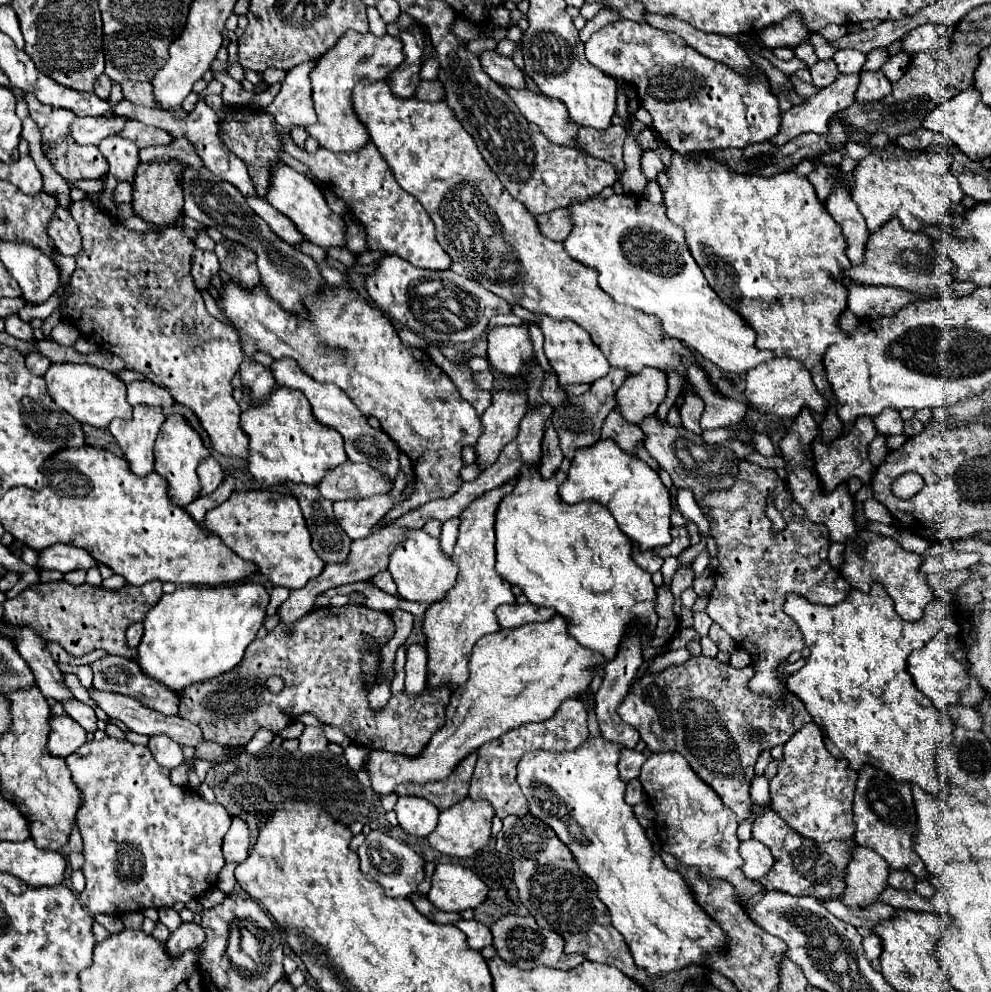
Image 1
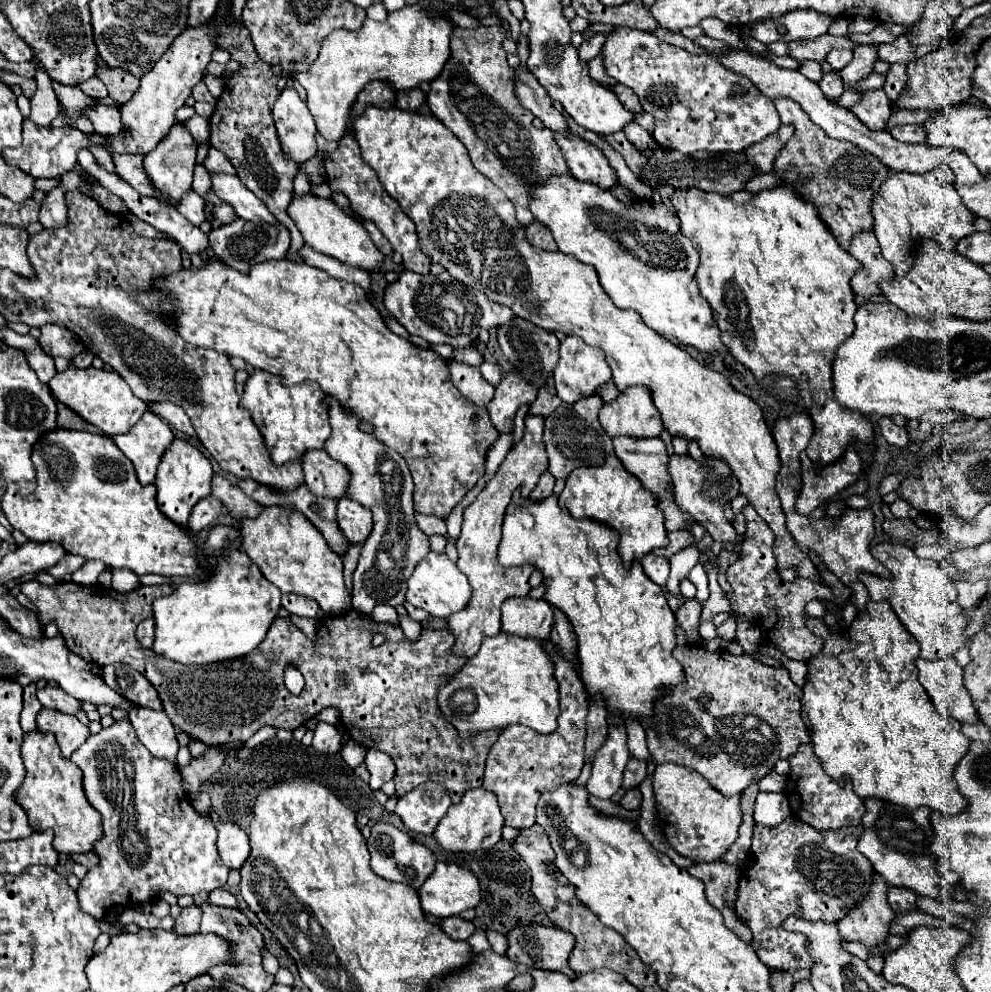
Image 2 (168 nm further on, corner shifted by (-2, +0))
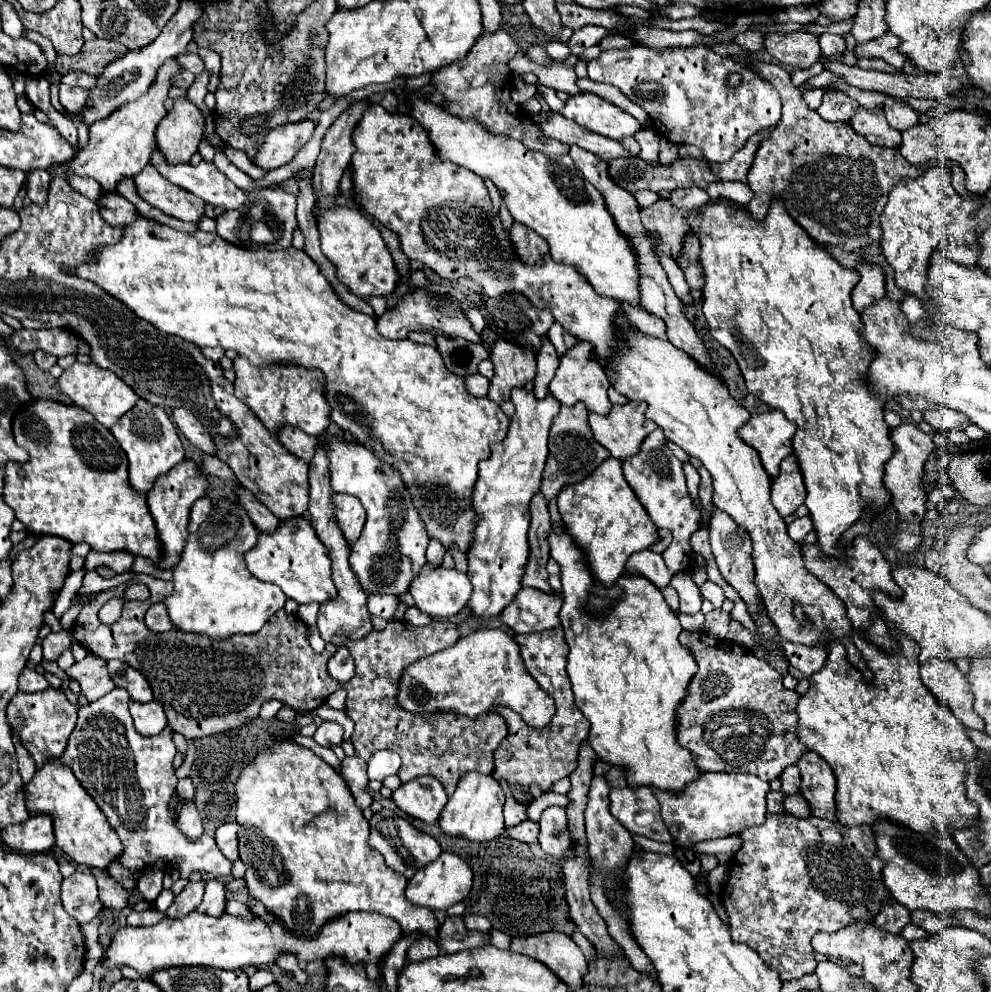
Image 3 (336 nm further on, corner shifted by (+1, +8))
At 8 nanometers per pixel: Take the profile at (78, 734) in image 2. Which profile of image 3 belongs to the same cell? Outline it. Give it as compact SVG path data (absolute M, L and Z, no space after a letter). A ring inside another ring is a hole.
M48 688L48 690L36 692L36 694L18 692L12 698L12 702L8 704L8 722L10 722L12 730L20 734L24 746L36 760L38 768L50 756L62 756L68 736L72 734L72 730L76 726L76 720L78 720L78 708L68 702L64 692L60 692L56 688Z

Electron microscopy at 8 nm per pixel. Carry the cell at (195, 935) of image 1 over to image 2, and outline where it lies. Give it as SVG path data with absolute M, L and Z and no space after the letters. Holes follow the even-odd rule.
M191 904L183 908L183 912L175 918L175 932L177 934L197 934L201 922L201 908L197 904Z

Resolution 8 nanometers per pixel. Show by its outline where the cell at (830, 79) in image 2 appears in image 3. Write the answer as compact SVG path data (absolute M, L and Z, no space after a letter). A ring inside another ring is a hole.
M826 86L818 114L828 122L850 122L856 108L858 108L856 100L852 100L846 92Z

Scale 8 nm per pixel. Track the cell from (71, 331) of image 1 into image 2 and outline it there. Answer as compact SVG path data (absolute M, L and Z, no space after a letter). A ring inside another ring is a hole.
M71 364L65 372L55 374L51 378L49 388L59 402L69 406L73 412L77 412L81 418L85 418L93 426L97 426L107 436L125 434L131 426L137 424L137 420L147 410L147 404L139 400L137 396L133 396L131 388L119 374L107 372L107 370L95 370L93 366L87 370L79 370Z

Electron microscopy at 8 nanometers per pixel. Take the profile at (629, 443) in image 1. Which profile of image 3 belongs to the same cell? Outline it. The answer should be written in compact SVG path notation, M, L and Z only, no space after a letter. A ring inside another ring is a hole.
M656 428L650 436L644 438L640 444L640 450L636 456L628 456L624 462L624 476L630 488L636 492L642 506L648 510L652 522L656 528L670 528L672 532L672 544L662 552L670 572L680 572L686 568L692 568L692 548L690 548L690 534L698 530L698 518L700 512L694 506L688 490L686 490L686 478L682 472L682 462L672 454L672 450L666 446L664 432Z

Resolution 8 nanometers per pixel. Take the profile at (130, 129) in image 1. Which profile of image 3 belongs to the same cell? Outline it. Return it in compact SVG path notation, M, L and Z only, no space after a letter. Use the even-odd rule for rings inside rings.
M60 84L60 104L72 112L72 114L80 114L80 108L84 108L84 104L88 102L88 90L86 88L70 88L66 84Z

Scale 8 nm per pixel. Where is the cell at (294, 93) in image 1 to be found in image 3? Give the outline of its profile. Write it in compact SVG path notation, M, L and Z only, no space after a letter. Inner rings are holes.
M302 120L298 124L282 124L280 128L272 128L272 132L266 136L266 142L260 146L258 156L254 158L254 164L274 170L284 164L288 164L296 152L310 140L314 132L312 120Z

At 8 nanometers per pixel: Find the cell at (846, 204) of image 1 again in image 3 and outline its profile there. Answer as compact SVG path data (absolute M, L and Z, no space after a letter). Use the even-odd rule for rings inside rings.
M856 264L856 270L862 278L852 290L852 302L854 308L862 312L872 302L884 298L884 272L880 272L874 264Z

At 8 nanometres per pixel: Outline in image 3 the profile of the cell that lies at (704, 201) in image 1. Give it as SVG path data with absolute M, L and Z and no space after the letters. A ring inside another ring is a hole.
M718 198L716 202L708 202L708 204L700 206L698 212L688 214L686 224L690 226L690 230L696 234L698 242L700 242L700 266L704 272L704 288L702 288L704 306L702 306L702 310L704 310L704 316L708 320L708 326L710 326L710 334L724 348L728 348L732 352L732 356L736 358L736 362L742 370L742 376L746 380L748 390L756 398L764 400L768 406L782 410L790 422L798 424L798 432L792 438L792 448L794 448L794 454L798 456L800 470L804 476L804 484L806 484L806 492L808 492L806 506L810 510L814 530L818 532L818 544L822 546L824 554L842 558L842 550L836 550L836 542L842 536L842 532L848 530L860 518L864 508L872 508L878 512L884 508L884 504L890 498L890 492L884 488L882 476L884 476L884 464L892 456L892 448L894 448L890 438L888 438L890 428L884 422L884 402L878 396L874 396L868 390L868 386L864 384L864 374L866 374L866 368L868 368L868 362L872 356L872 348L860 336L860 328L862 328L860 314L854 310L852 300L850 300L850 290L858 284L860 274L856 270L848 272L848 268L840 268L840 264L836 264L836 260L832 260L832 256L828 256L828 252L824 252L824 248L820 248L820 244L816 244L816 240L808 240L808 232L804 232L792 220L792 216L788 216L788 212L786 212L784 204L780 204L780 200L772 200L772 208L764 216L764 220L754 220L748 210L736 208L726 198Z

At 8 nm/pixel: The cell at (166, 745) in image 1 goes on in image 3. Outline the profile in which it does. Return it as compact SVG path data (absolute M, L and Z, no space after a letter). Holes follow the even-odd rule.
M152 700L152 702L130 702L130 714L134 718L134 726L140 734L144 736L158 736L166 726L166 714L162 706Z

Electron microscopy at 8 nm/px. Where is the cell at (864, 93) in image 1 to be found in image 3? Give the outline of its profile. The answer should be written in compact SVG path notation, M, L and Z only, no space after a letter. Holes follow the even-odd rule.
M858 108L856 116L852 116L850 126L868 138L868 142L878 146L896 148L900 146L900 132L888 126L882 108Z

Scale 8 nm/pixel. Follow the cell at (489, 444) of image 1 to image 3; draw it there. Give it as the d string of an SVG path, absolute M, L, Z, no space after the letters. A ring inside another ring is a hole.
M498 340L492 348L494 378L490 380L488 398L494 404L510 400L512 388L524 388L536 376L536 356L528 348L520 348L506 340Z

